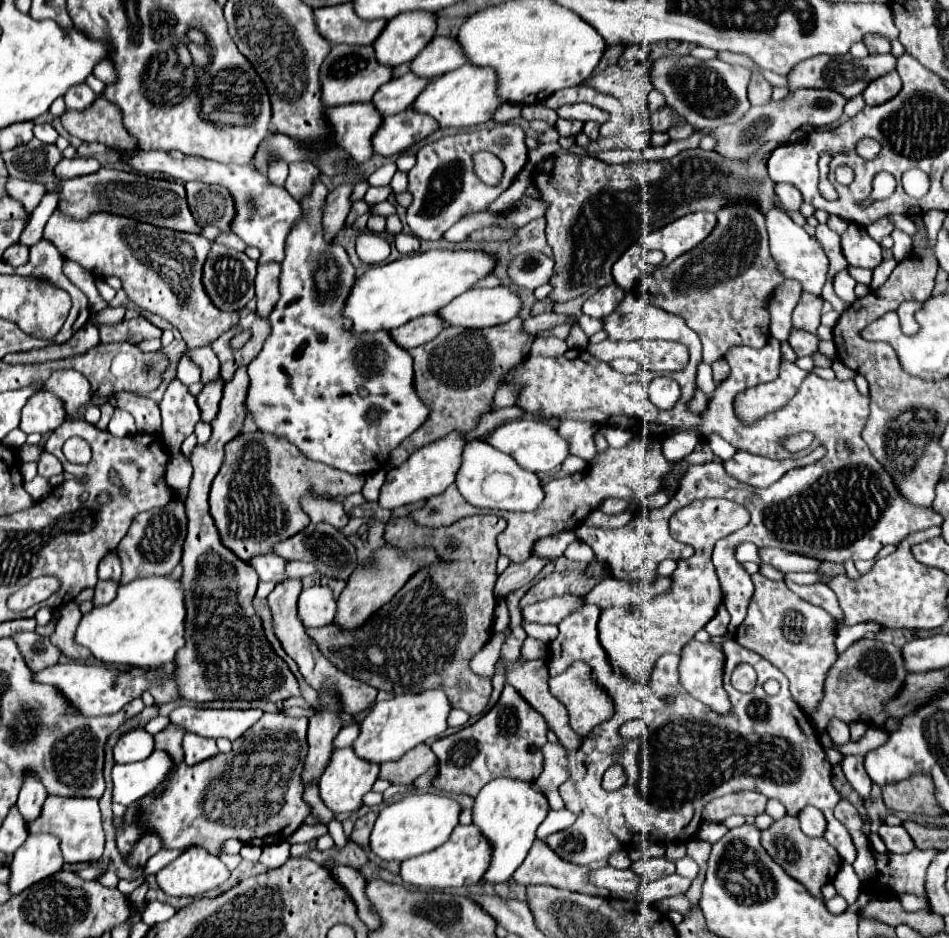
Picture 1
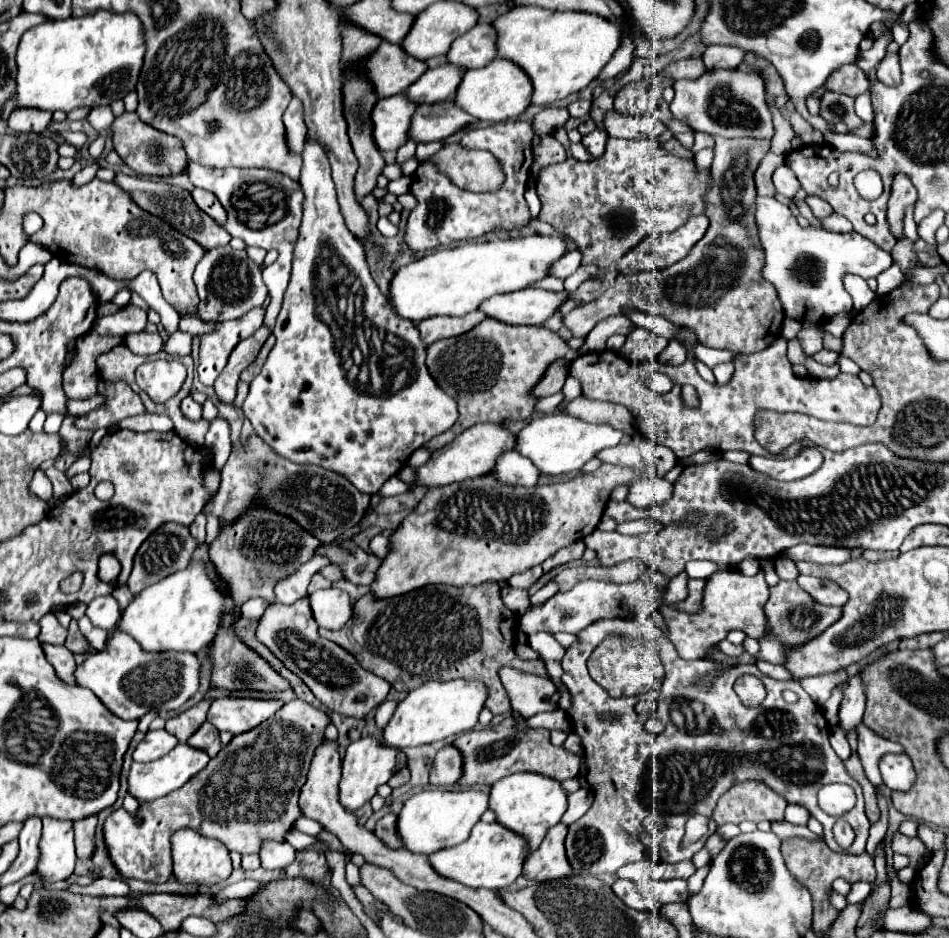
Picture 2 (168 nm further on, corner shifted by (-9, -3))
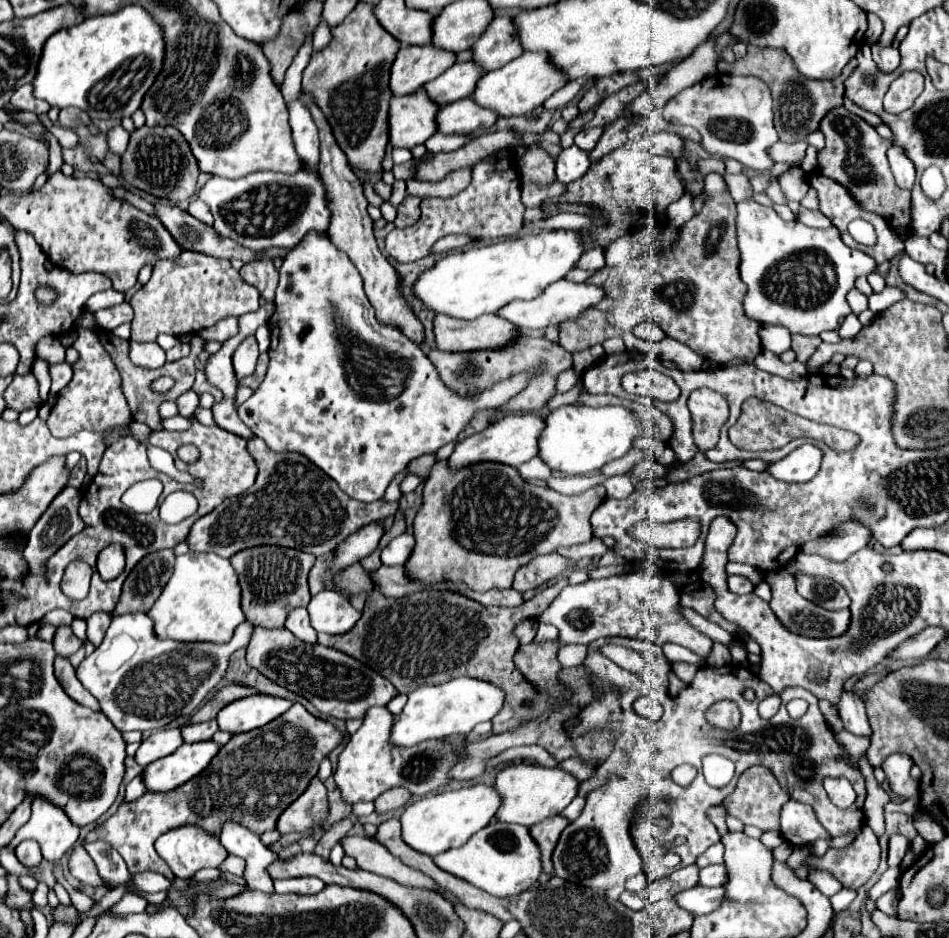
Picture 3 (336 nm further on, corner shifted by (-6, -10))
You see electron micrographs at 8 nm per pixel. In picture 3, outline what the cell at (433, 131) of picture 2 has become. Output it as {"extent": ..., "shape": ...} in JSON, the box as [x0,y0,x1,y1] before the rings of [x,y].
{"extent":[437,97,497,133],"shape":[[[471,97],[449,103],[441,107],[437,115],[441,133],[473,133],[481,129],[489,129],[497,121],[497,113],[485,107],[477,107]]]}

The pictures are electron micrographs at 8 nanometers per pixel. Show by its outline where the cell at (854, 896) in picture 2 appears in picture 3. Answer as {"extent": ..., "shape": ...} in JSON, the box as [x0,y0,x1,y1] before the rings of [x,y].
{"extent":[831,887,855,913],"shape":[[[843,887],[837,895],[833,895],[831,897],[831,905],[833,905],[833,909],[837,911],[837,913],[841,913],[843,909],[847,909],[849,907],[849,903],[855,899],[855,891],[853,889],[847,889],[847,887]]]}

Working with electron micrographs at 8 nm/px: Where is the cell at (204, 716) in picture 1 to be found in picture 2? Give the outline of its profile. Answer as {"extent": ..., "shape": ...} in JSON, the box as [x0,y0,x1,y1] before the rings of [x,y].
{"extent":[208,698,284,736],"shape":[[[218,698],[208,710],[208,722],[220,732],[230,732],[234,736],[244,734],[274,712],[278,712],[284,702],[278,700],[250,700],[250,698]]]}

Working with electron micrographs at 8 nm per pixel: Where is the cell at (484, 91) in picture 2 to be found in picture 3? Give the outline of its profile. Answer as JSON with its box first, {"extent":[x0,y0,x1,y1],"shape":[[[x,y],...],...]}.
{"extent":[473,51,569,117],"shape":[[[525,51],[521,57],[509,61],[505,67],[487,71],[487,75],[483,75],[483,79],[477,83],[473,99],[481,107],[497,111],[501,117],[529,115],[537,107],[541,107],[547,97],[551,97],[567,83],[569,79],[565,79],[565,73],[559,67],[553,67],[553,63],[549,63],[549,55],[545,55],[545,51]]]}

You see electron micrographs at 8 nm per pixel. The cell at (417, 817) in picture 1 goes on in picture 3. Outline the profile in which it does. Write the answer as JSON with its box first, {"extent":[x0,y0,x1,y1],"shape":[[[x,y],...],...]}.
{"extent":[401,783,503,857],"shape":[[[483,783],[423,797],[423,799],[407,805],[401,815],[403,841],[409,847],[413,847],[425,855],[431,855],[431,857],[439,855],[447,849],[461,847],[469,841],[469,837],[473,833],[477,833],[479,829],[489,825],[491,817],[497,813],[497,809],[501,805],[501,801],[503,799],[497,793],[497,789],[493,785],[483,785]]]}

